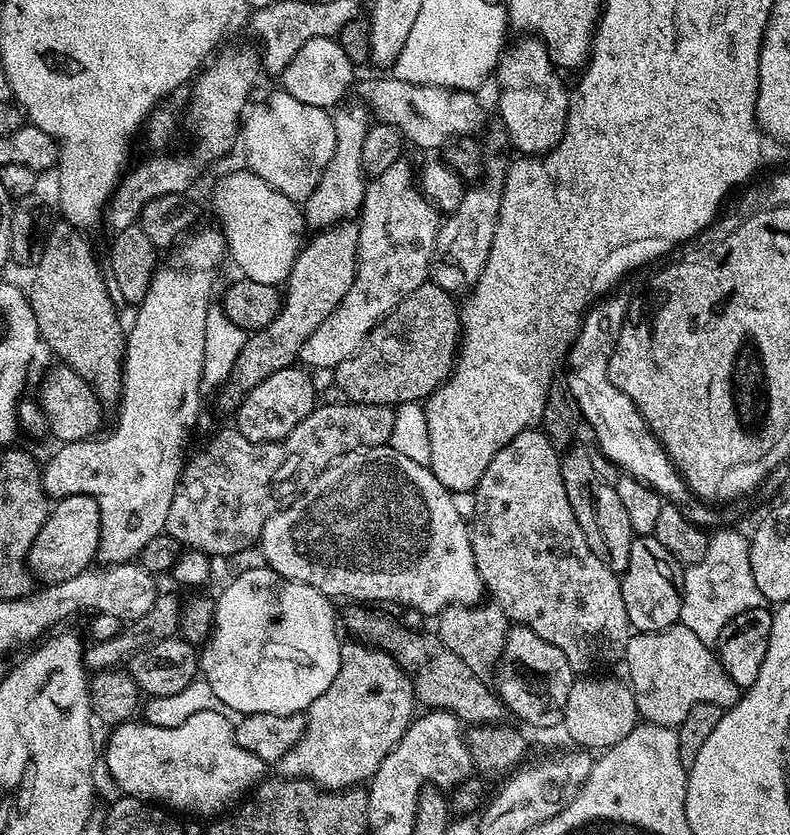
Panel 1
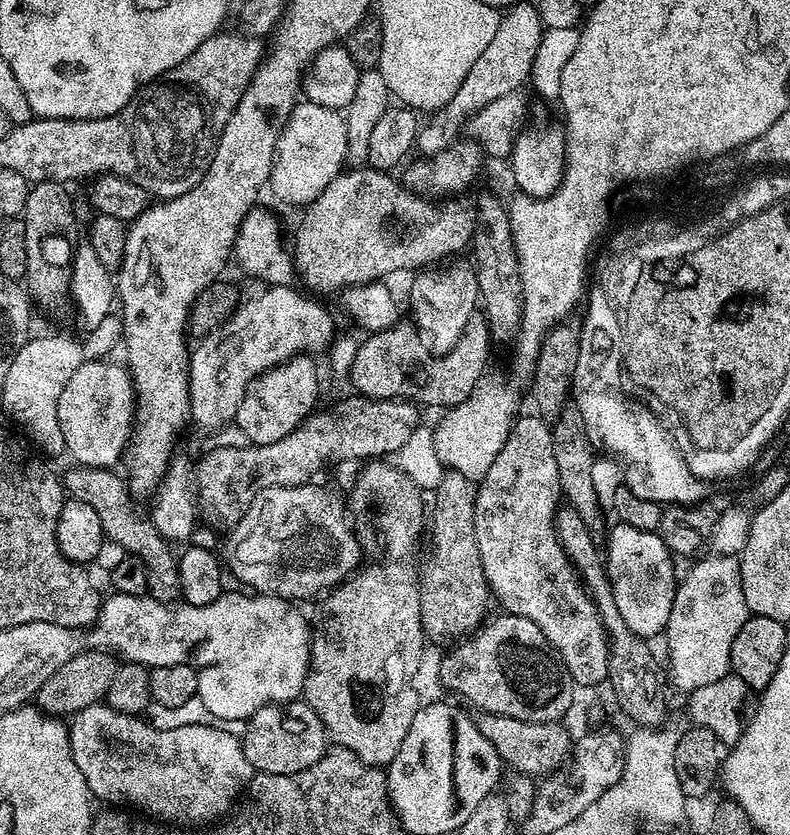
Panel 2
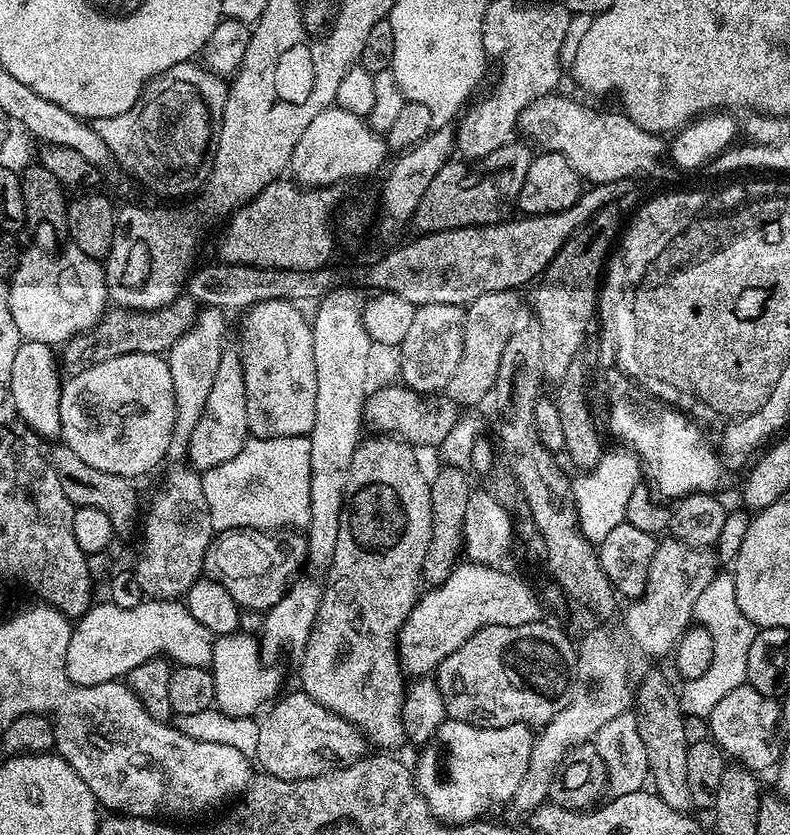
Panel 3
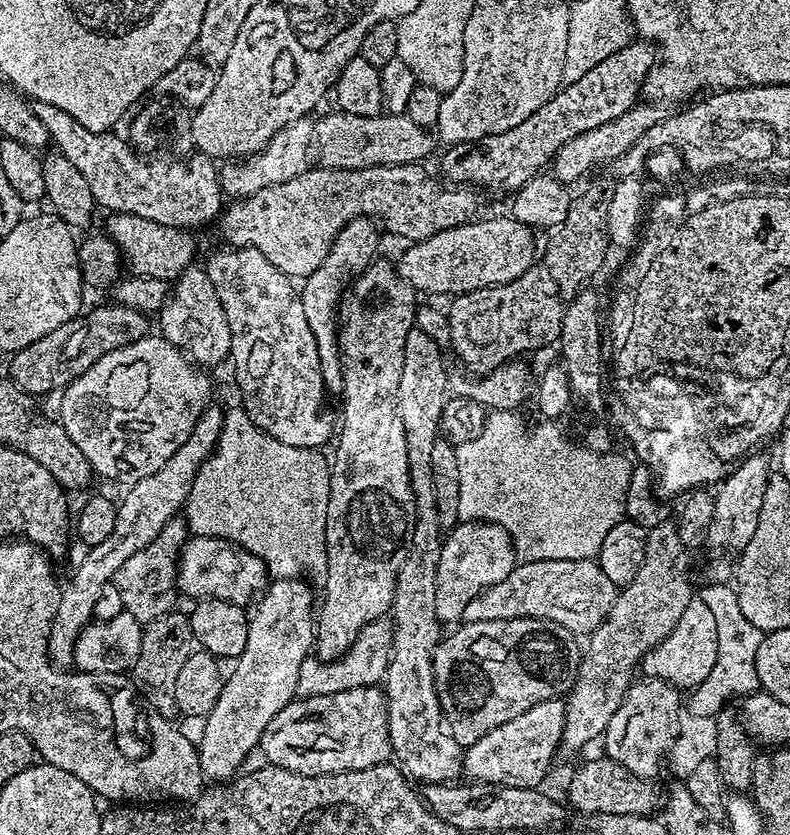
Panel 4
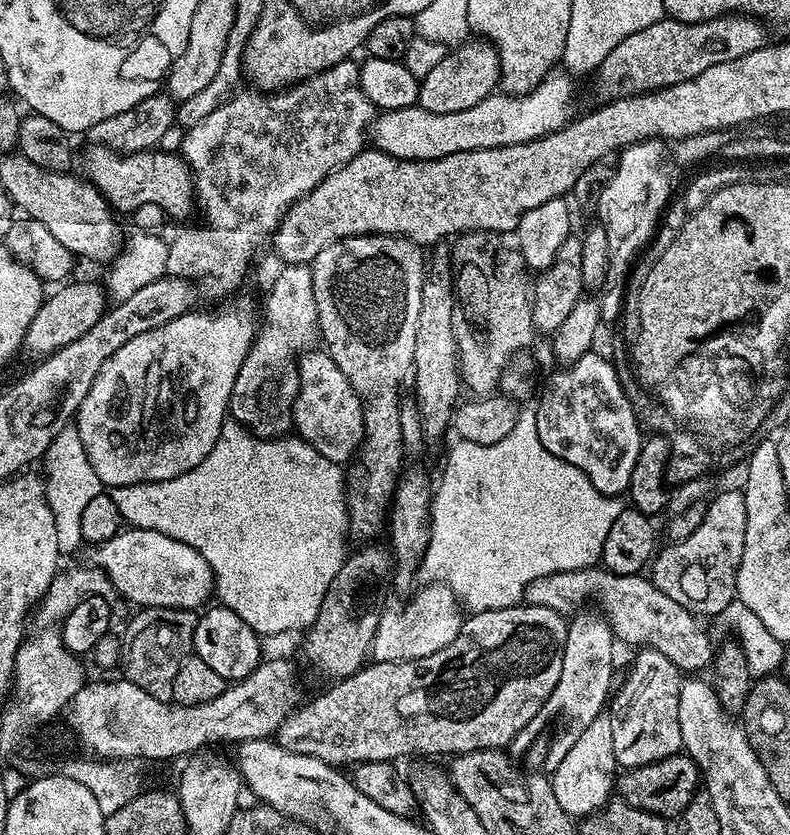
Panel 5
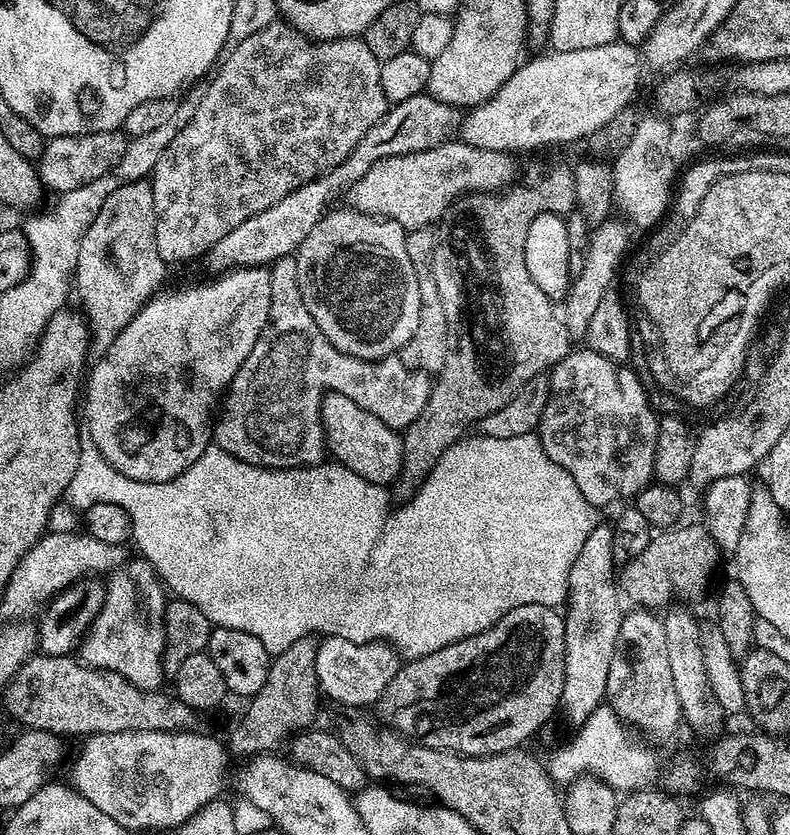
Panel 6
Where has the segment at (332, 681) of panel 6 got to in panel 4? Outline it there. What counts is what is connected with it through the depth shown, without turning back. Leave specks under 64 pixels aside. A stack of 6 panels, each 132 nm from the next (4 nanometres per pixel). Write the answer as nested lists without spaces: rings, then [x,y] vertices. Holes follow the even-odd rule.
[[[461,521],[443,539],[435,572],[435,614],[439,623],[463,619],[469,603],[485,588],[501,583],[518,564],[512,536],[488,521]]]

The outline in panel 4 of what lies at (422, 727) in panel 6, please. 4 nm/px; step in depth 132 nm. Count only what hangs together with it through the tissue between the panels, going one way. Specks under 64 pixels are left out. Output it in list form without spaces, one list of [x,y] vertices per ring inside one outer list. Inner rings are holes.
[[[522,617],[502,621],[468,620],[461,623],[456,629],[458,630],[453,636],[445,635],[440,643],[437,644],[435,652],[432,653],[432,669],[434,670],[434,682],[436,683],[438,702],[440,703],[441,710],[444,711],[444,721],[448,723],[448,731],[456,739],[457,744],[467,746],[478,742],[478,738],[482,738],[486,734],[490,734],[490,730],[502,726],[502,722],[510,722],[510,718],[518,718],[518,714],[526,714],[526,710],[538,706],[538,702],[546,702],[547,700],[555,700],[563,697],[571,689],[573,679],[577,673],[578,648],[576,652],[577,637],[570,630],[566,630],[566,626],[558,626],[558,622],[550,622],[549,620]],[[368,687],[348,689],[333,696],[293,698],[270,718],[258,748],[261,753],[264,751],[273,769],[297,776],[323,776],[329,772],[349,772],[383,764],[390,756],[386,697],[379,687]]]

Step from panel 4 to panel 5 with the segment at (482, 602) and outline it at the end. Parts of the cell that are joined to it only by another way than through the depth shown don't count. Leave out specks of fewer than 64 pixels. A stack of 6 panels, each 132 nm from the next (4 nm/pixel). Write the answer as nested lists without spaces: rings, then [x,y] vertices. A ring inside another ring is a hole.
[[[603,566],[582,570],[568,570],[535,579],[525,589],[525,601],[529,604],[546,606],[561,614],[572,614],[583,609],[587,600],[597,600],[612,626],[612,635],[617,641],[635,646],[647,646],[666,654],[670,662],[684,674],[700,674],[709,667],[714,655],[714,640],[708,637],[700,625],[701,617],[674,602],[654,585],[647,575],[615,576]]]

